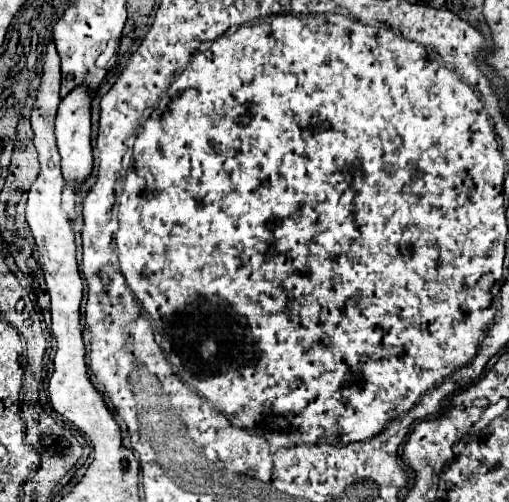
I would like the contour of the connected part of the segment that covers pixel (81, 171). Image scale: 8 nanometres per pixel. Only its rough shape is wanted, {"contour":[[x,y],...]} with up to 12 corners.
{"contour":[[77,87],[55,117],[65,185],[93,171],[91,91]]}

